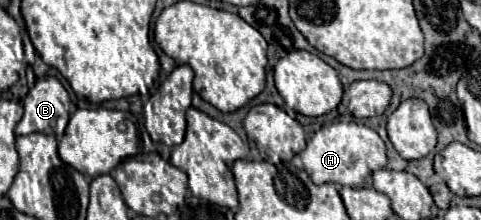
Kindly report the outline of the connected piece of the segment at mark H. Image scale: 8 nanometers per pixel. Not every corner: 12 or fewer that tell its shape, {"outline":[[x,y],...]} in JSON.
{"outline":[[357,122],[323,126],[301,152],[315,184],[363,188],[387,164]]}

